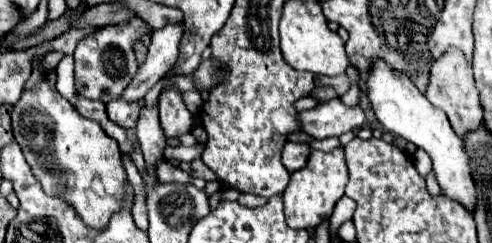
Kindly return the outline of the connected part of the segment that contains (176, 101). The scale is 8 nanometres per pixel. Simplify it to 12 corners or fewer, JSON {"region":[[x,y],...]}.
{"region":[[176,87],[158,97],[166,137],[192,131],[192,113]]}

